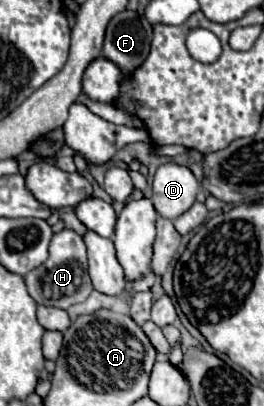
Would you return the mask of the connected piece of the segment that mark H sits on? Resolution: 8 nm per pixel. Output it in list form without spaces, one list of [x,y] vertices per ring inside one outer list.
[[[61,230],[53,234],[49,244],[49,258],[25,276],[25,284],[31,298],[43,306],[57,306],[67,310],[69,306],[83,302],[93,290],[87,274],[87,250],[83,238],[73,230]]]

